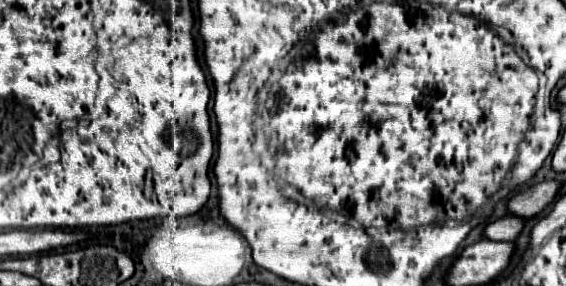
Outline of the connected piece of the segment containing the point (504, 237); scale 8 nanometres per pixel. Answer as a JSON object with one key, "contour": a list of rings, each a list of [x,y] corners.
{"contour":[[[504,216],[500,220],[494,220],[484,228],[484,238],[494,240],[494,242],[510,242],[520,234],[522,222],[524,220],[514,218],[514,216]]]}

